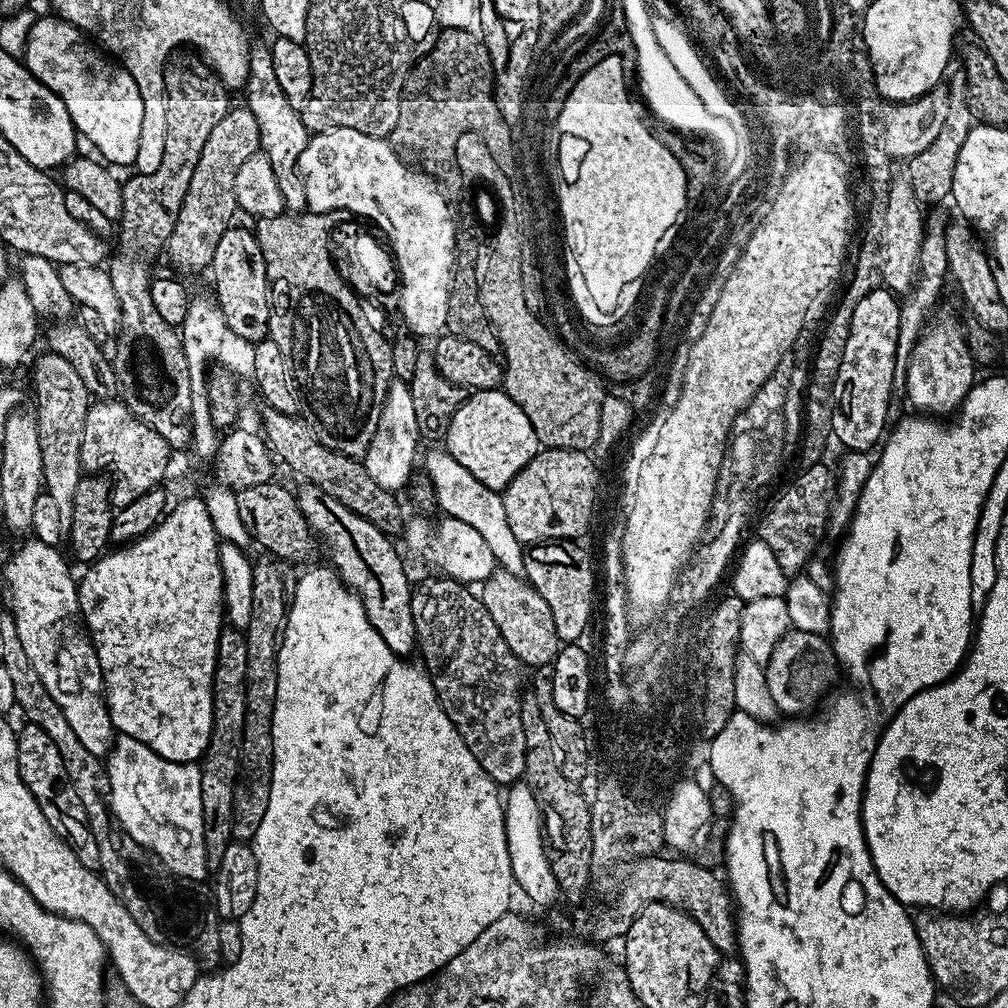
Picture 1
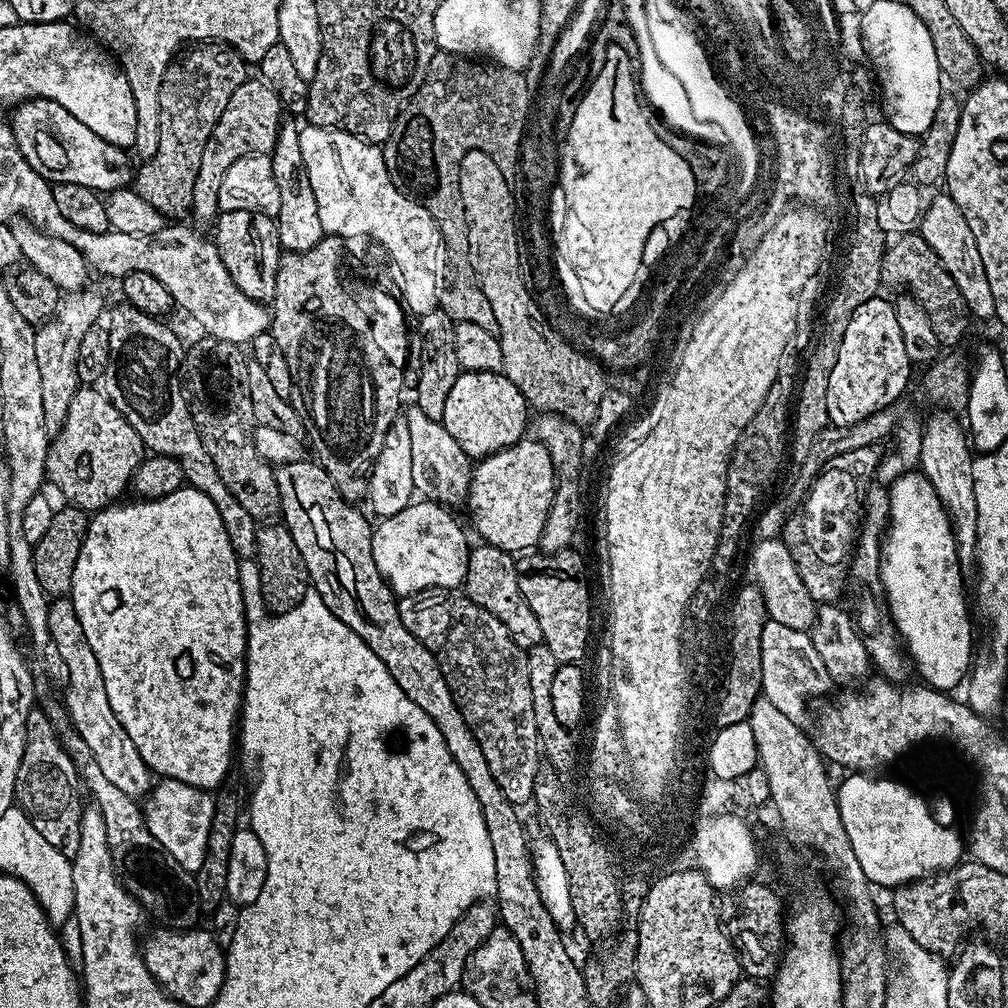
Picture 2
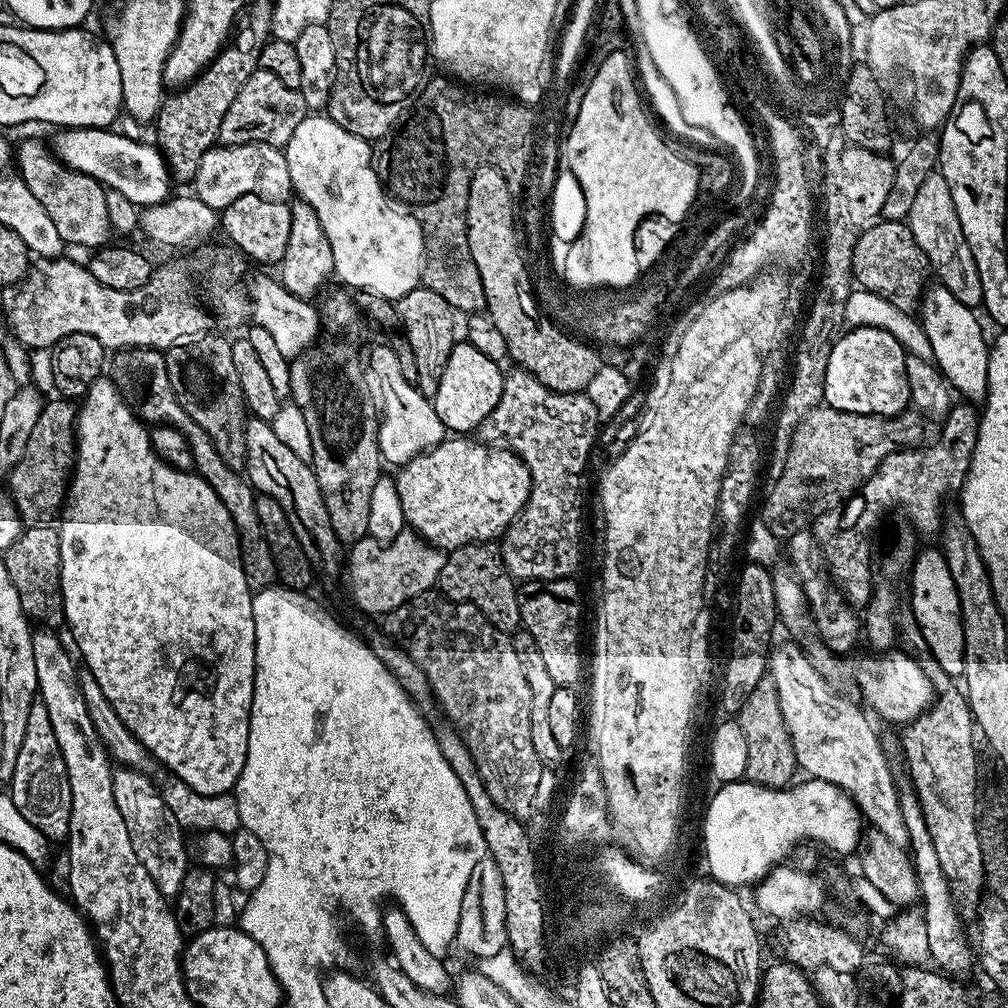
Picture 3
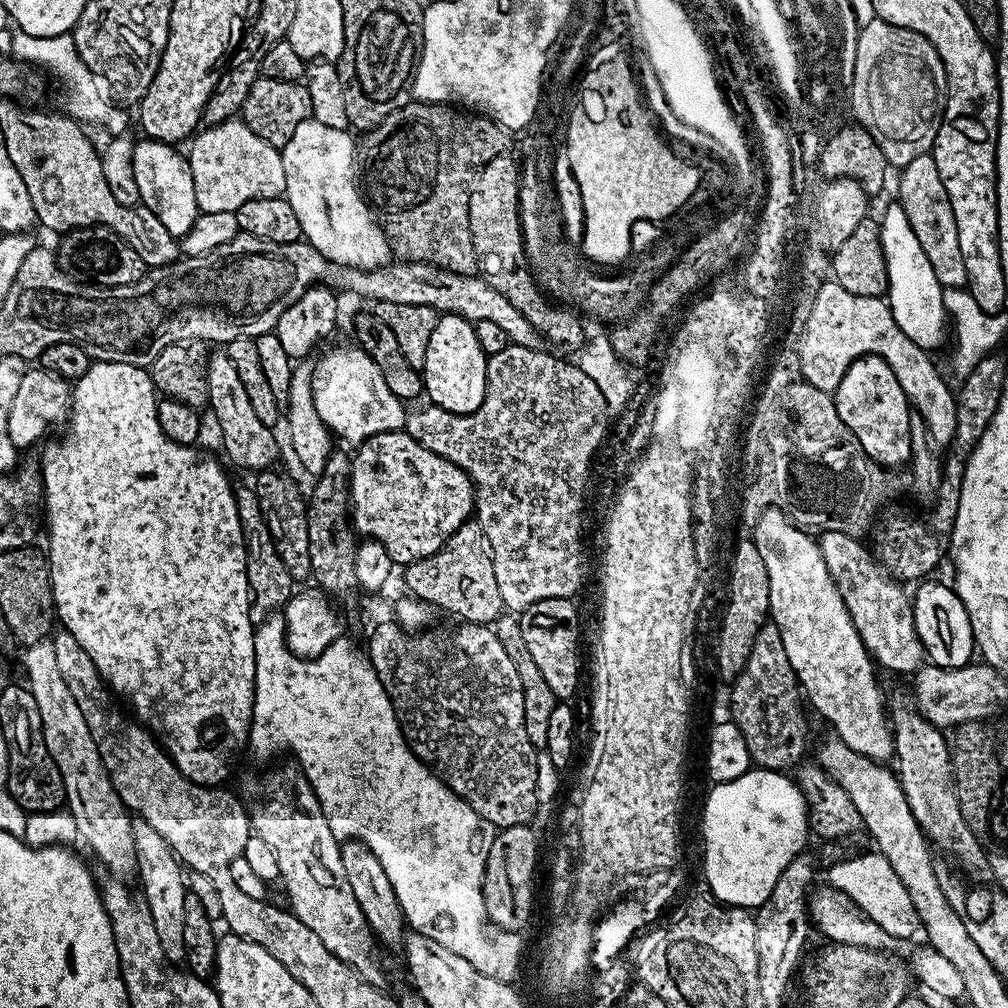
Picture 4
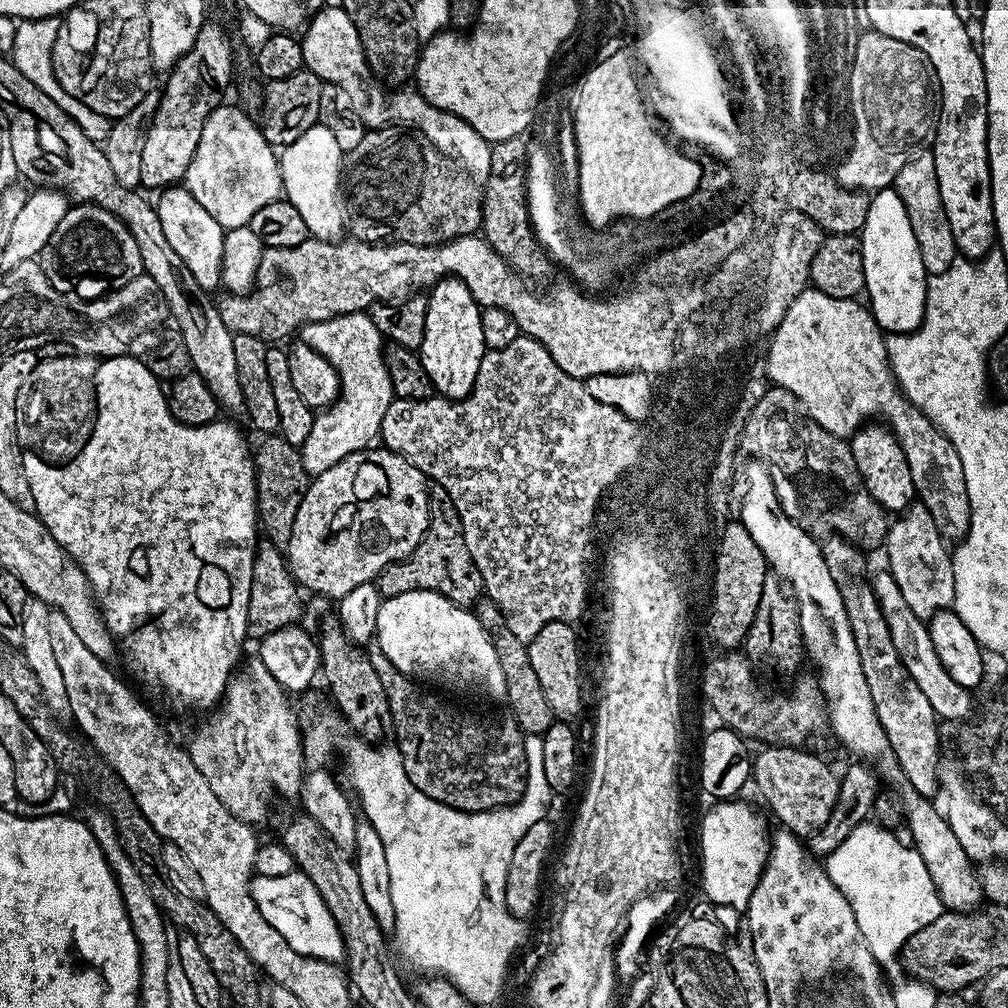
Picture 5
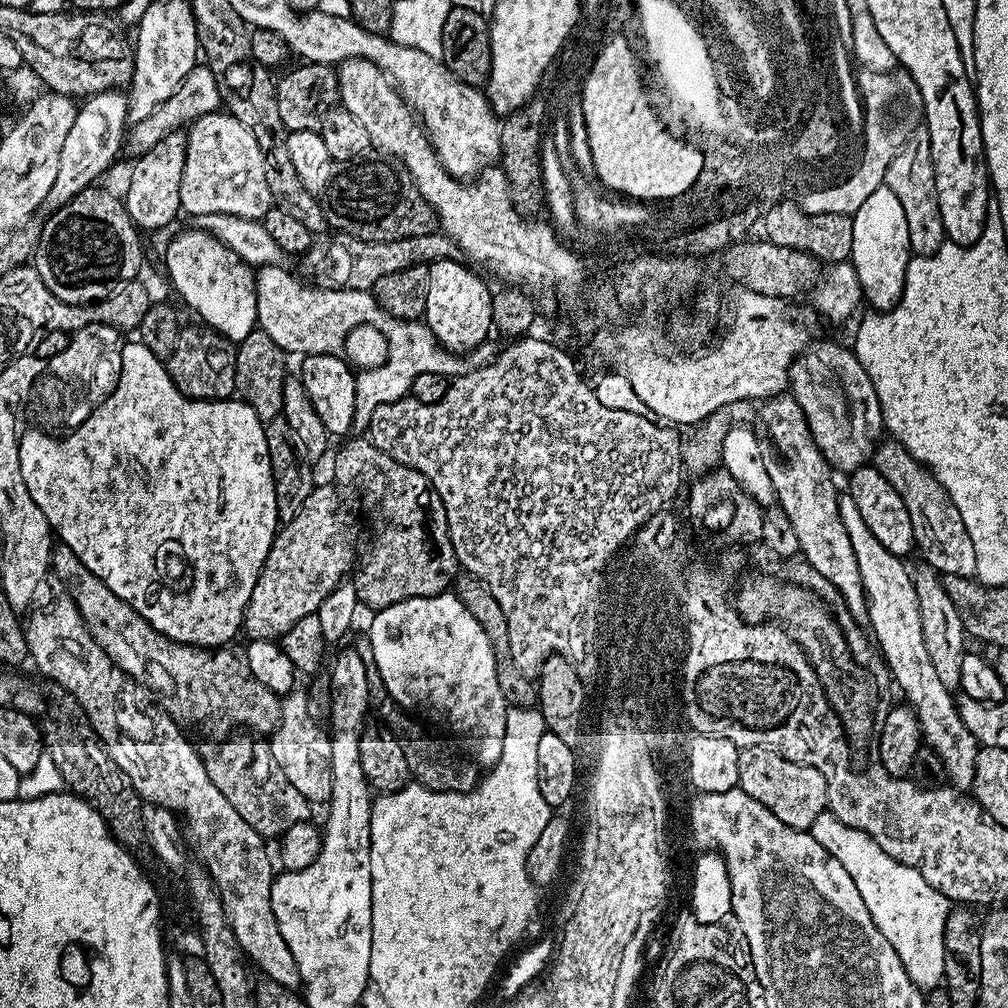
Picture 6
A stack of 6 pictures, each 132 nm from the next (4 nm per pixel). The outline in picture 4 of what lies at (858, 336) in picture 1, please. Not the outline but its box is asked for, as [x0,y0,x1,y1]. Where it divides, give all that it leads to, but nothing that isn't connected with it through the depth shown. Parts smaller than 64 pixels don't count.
[834,356,911,470]

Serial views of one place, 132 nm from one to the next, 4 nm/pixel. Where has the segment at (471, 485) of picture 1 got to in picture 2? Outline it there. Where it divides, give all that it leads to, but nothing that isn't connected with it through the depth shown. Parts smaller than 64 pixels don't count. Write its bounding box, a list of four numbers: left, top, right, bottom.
[406,406,473,506]

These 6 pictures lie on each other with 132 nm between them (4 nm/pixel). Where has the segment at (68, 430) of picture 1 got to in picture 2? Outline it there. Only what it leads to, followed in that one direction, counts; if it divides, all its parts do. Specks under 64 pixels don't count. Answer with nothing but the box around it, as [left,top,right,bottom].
[34,290,100,437]

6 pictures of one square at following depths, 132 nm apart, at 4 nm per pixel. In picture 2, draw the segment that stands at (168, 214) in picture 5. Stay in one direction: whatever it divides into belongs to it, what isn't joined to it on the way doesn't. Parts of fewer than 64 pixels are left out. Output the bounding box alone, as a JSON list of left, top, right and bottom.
[10,100,134,194]

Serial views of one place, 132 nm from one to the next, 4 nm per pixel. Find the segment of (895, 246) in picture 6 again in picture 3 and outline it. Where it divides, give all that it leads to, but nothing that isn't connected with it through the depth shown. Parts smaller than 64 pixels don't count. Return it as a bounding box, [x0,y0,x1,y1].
[922,286,989,402]

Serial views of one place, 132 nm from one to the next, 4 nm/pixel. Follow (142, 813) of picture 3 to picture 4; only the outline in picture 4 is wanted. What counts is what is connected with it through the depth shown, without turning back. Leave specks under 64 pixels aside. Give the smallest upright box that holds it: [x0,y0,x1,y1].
[132,819,190,965]

